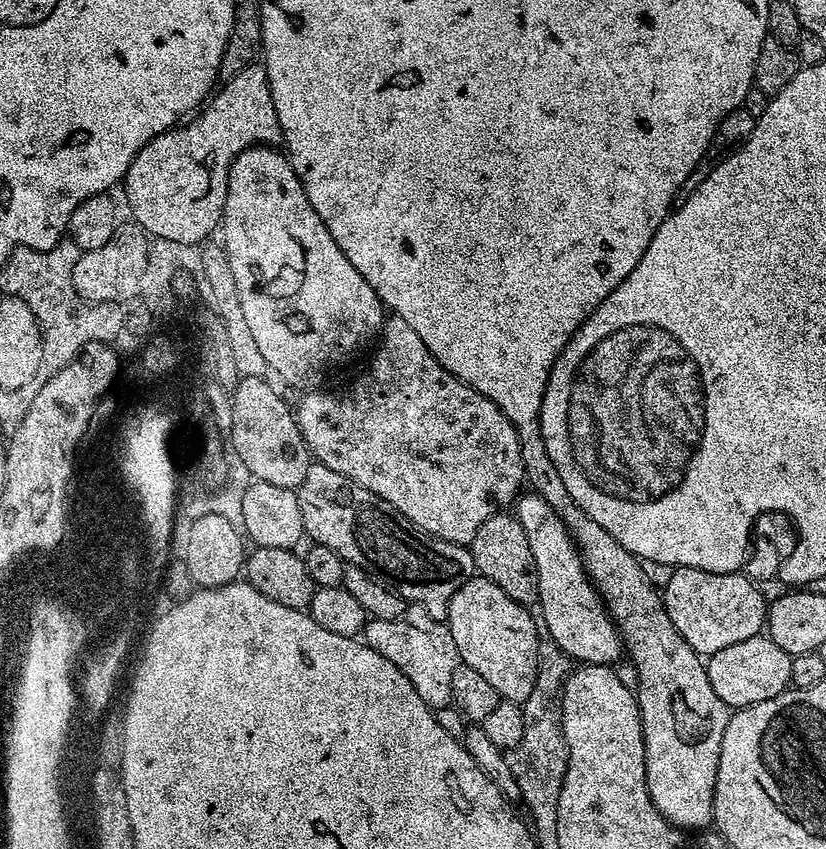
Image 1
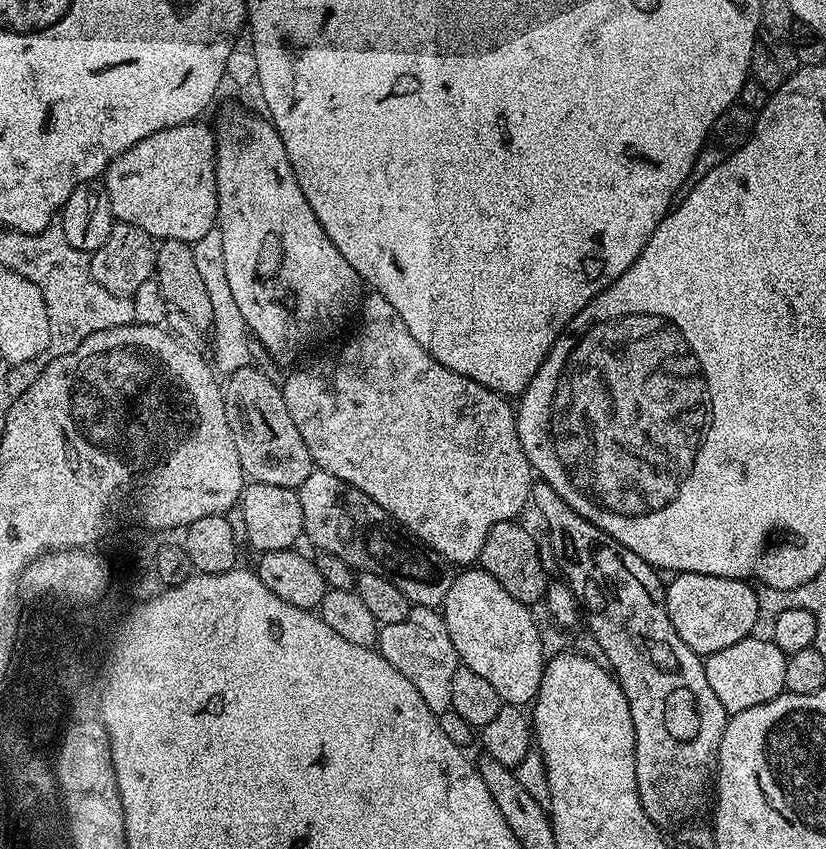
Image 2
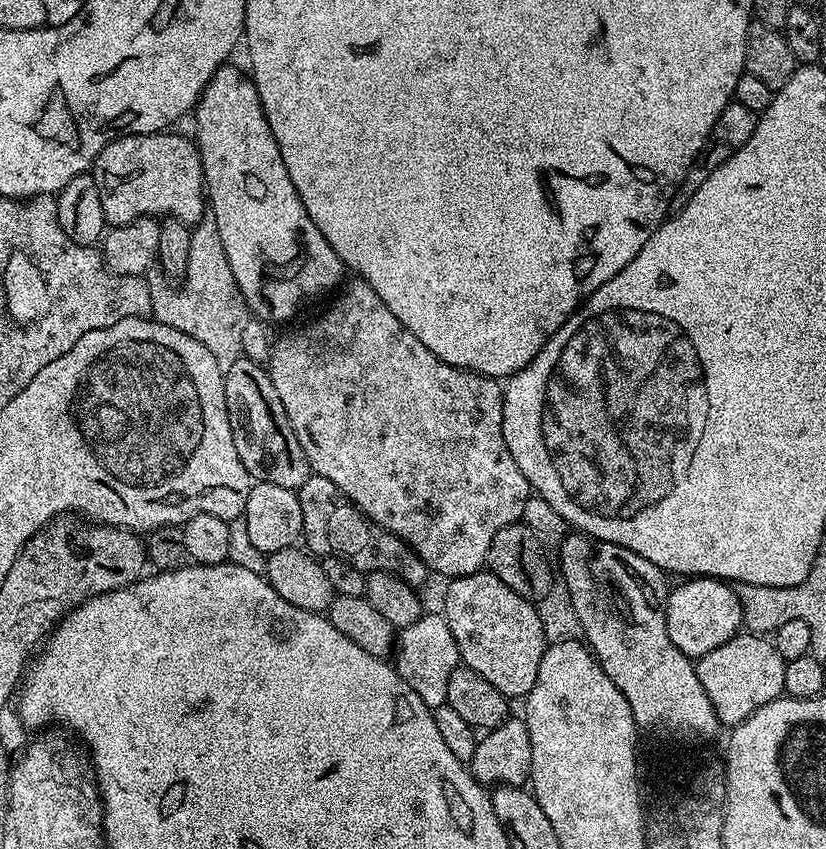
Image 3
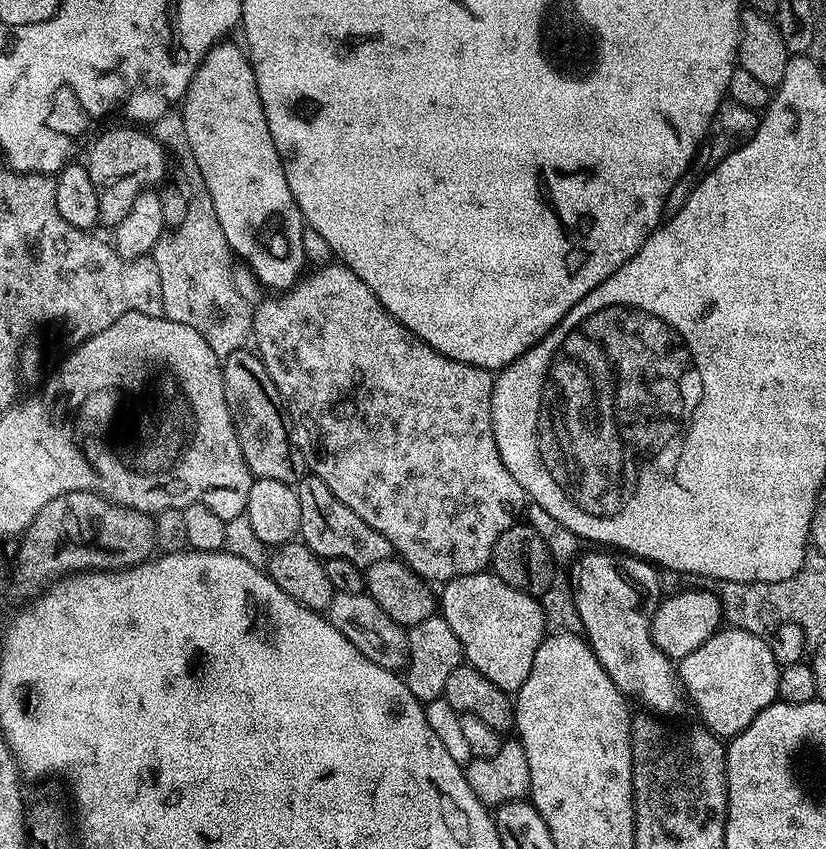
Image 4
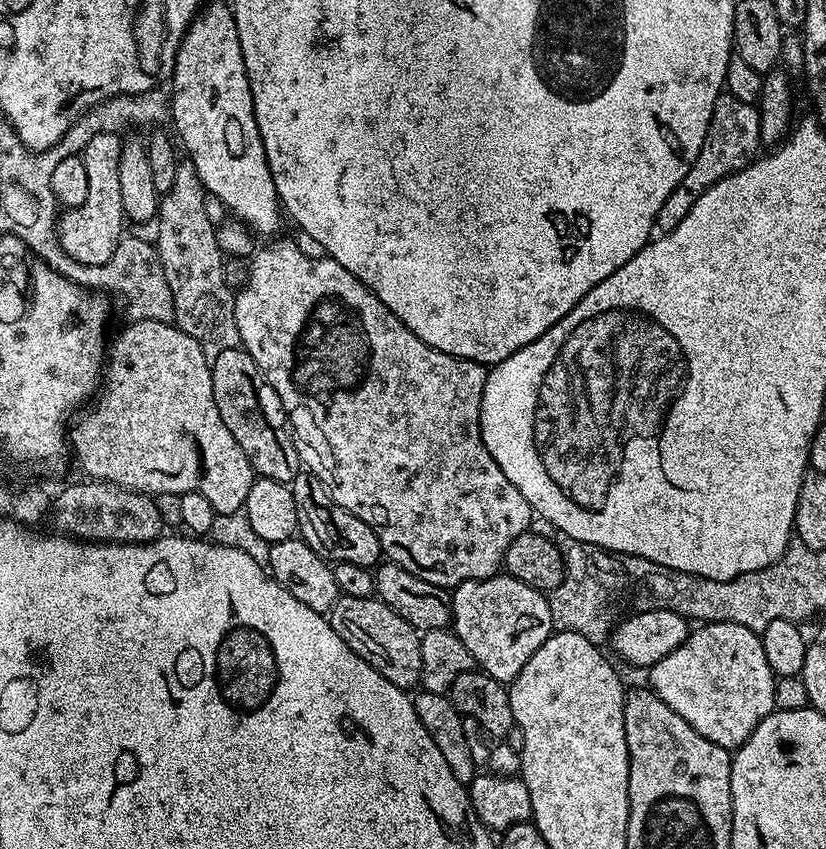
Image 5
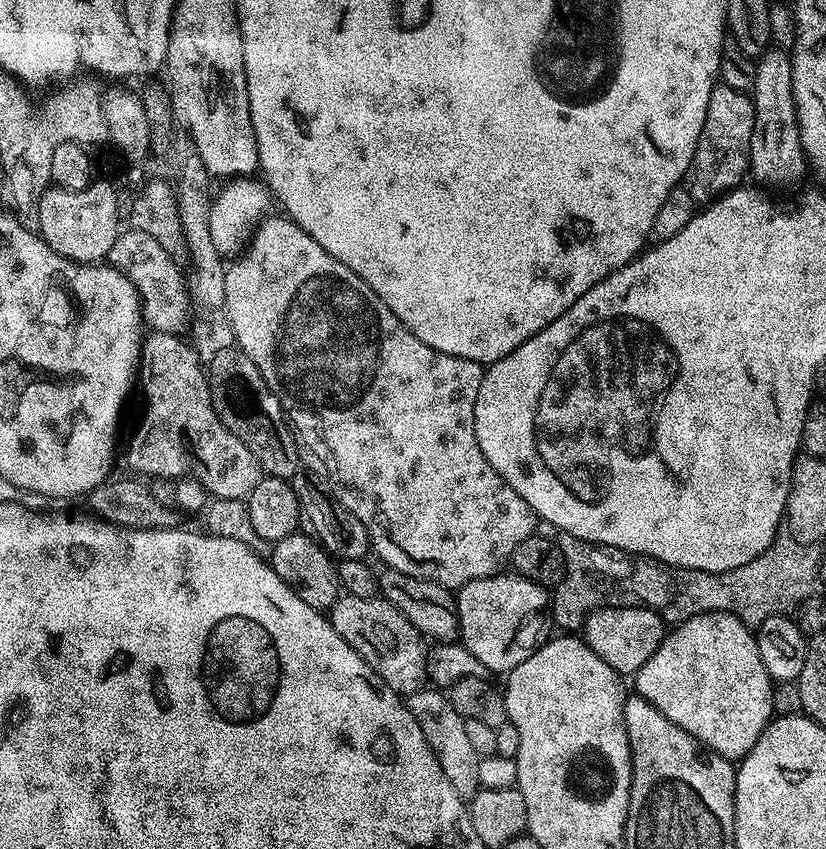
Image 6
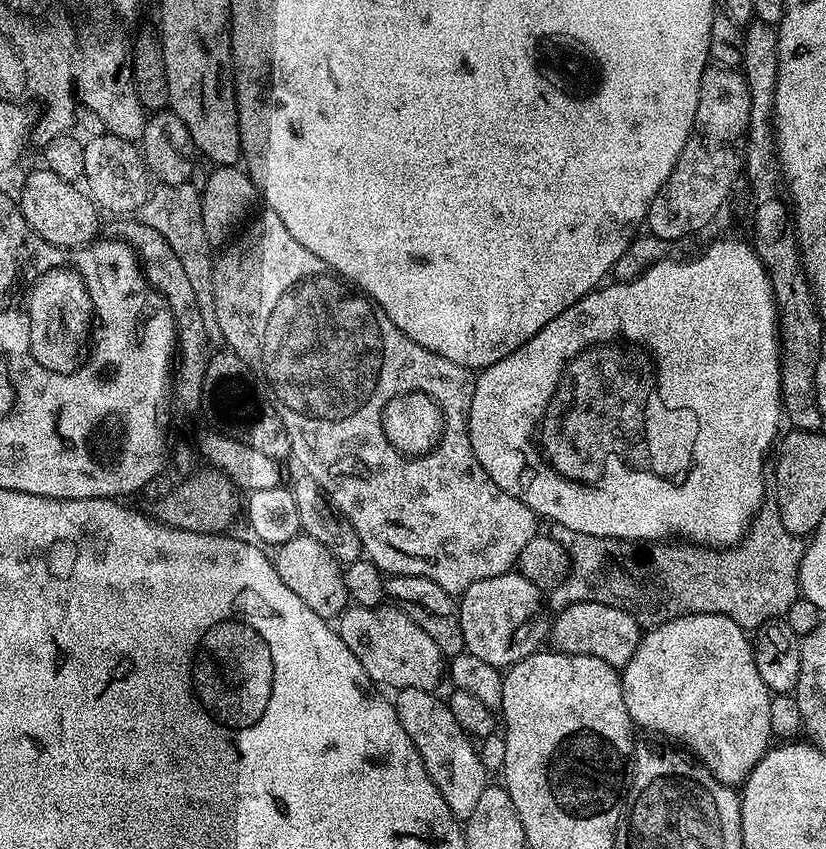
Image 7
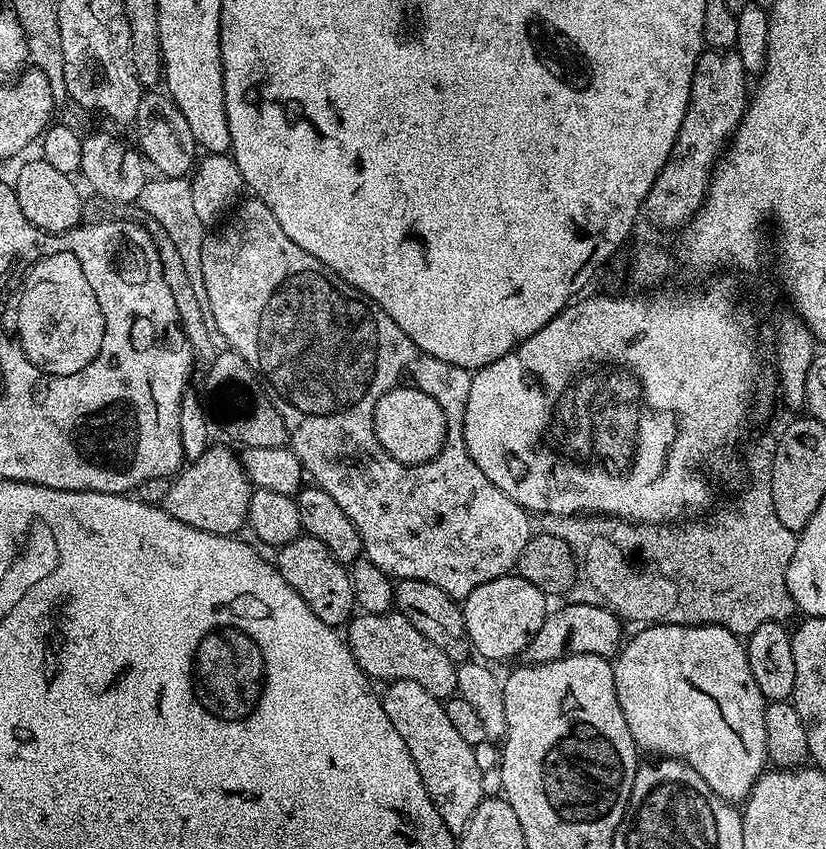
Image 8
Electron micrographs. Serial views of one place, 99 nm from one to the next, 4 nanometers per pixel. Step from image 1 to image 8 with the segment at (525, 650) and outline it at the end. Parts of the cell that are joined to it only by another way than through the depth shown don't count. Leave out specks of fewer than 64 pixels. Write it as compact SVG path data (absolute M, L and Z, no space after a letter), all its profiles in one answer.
M509 574L499 576L482 586L478 586L462 601L464 610L464 621L466 622L466 634L472 643L473 653L481 661L493 662L492 660L508 660L511 656L519 657L526 650L530 638L542 630L542 622L548 616L550 611L549 597L544 595L538 586L526 582L519 574Z

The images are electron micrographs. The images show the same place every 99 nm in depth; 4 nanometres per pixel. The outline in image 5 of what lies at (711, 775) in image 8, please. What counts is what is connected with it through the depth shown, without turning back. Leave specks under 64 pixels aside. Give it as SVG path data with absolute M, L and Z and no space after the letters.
M704 622L693 627L678 650L666 654L662 662L652 665L650 675L652 691L666 702L666 706L670 706L670 710L674 710L674 714L686 718L686 722L690 722L702 738L710 738L710 742L729 750L742 747L750 734L754 734L754 730L776 708L774 686L778 677L770 662L766 662L766 650L760 636L734 622Z

